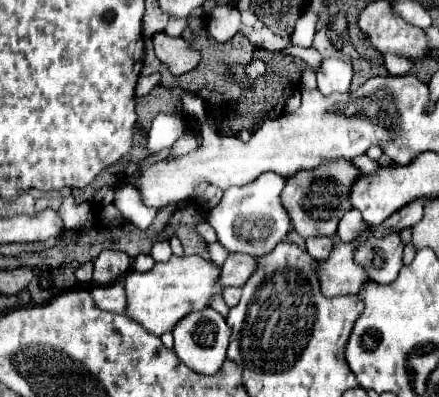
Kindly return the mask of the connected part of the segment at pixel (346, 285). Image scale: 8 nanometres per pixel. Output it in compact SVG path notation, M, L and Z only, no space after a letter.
M332 236L334 246L326 260L318 260L316 274L322 294L334 298L340 294L358 294L368 282L368 272L354 260L356 242L344 242L340 236Z

